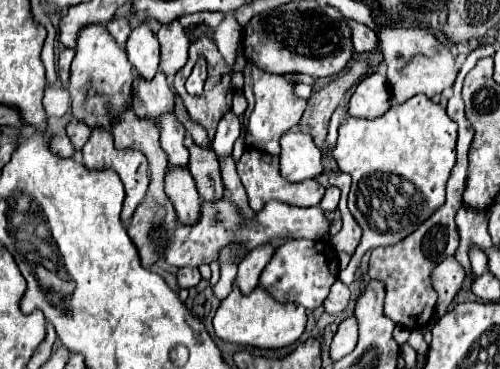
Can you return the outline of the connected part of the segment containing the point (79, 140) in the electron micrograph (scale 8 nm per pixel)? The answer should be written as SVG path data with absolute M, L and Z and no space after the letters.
M73 120L73 122L69 122L69 124L67 124L67 136L69 136L69 140L71 140L71 144L73 144L75 152L79 152L79 150L83 148L83 144L89 140L91 130L89 130L83 122Z

